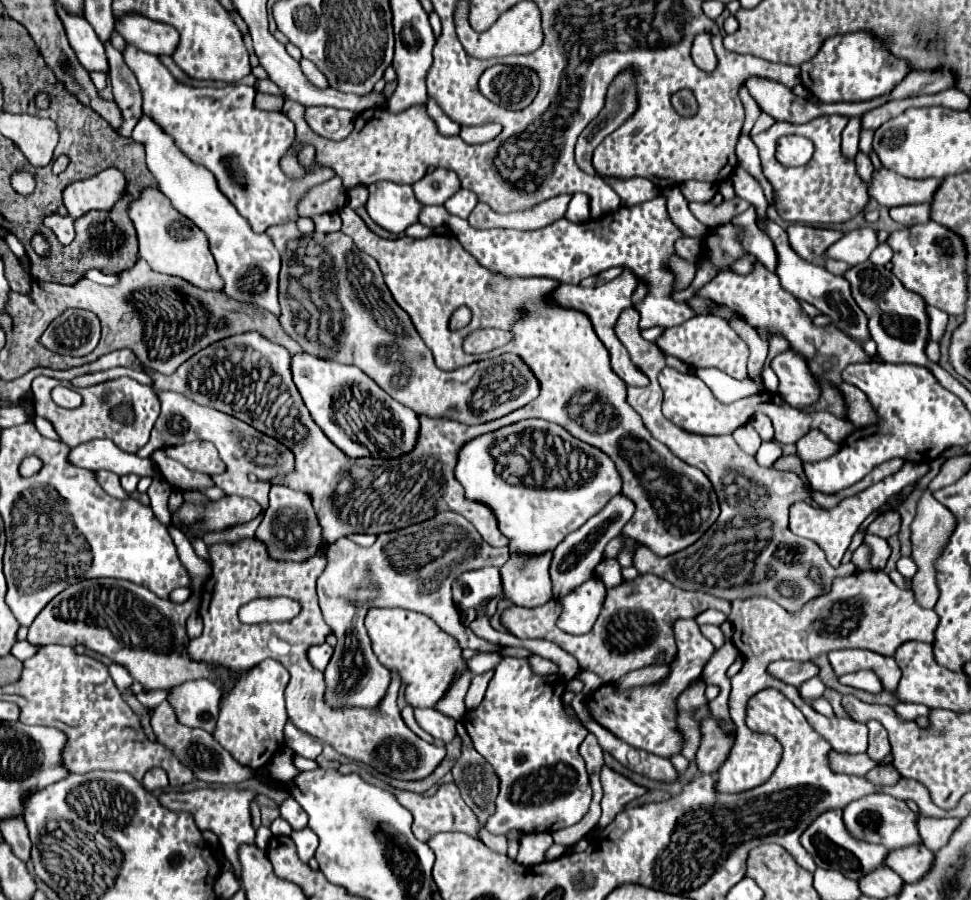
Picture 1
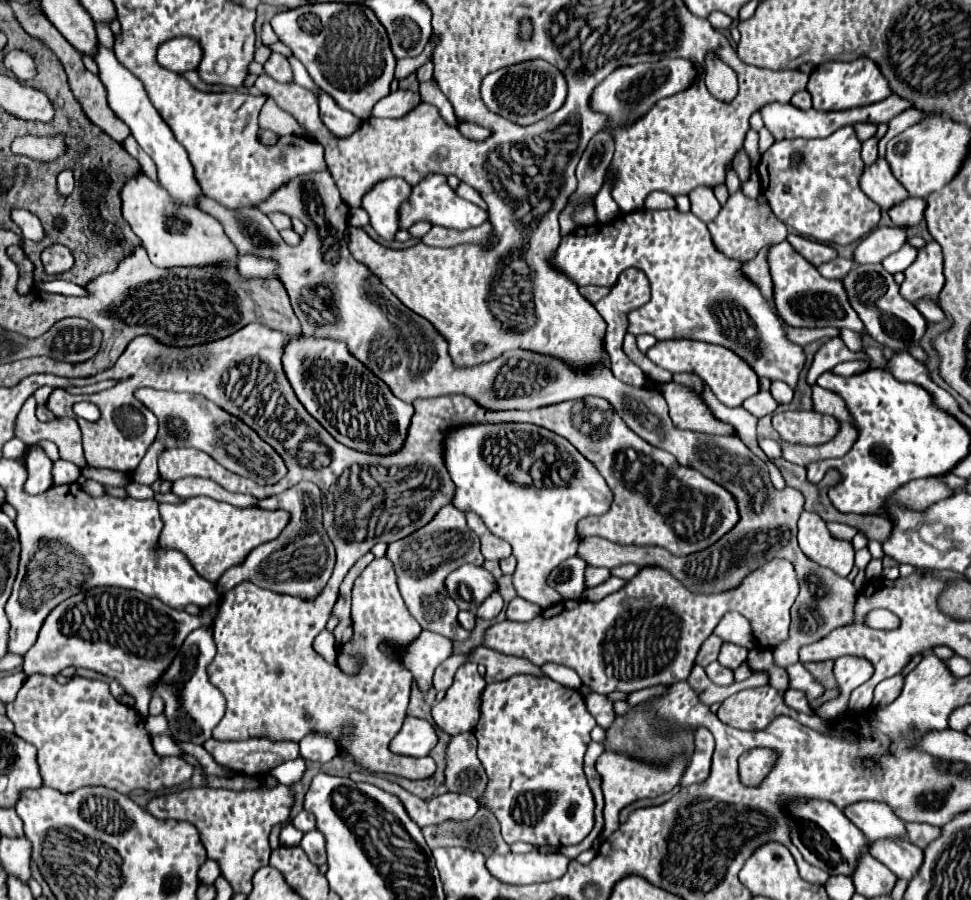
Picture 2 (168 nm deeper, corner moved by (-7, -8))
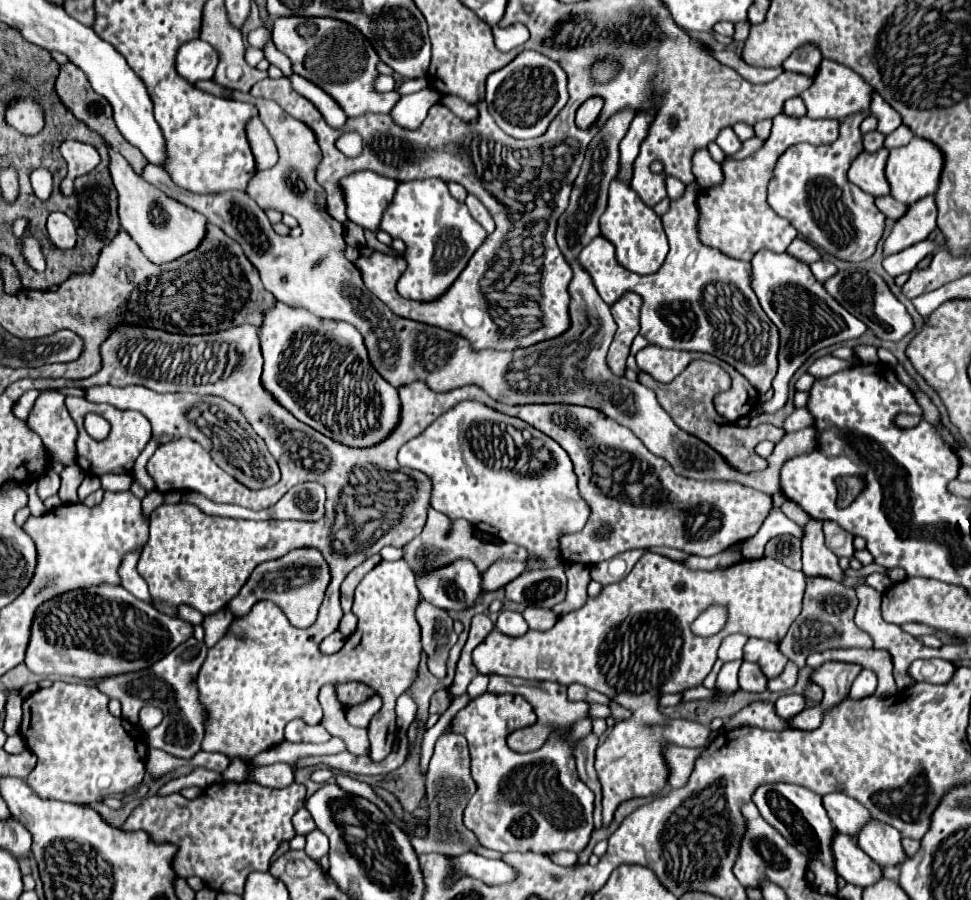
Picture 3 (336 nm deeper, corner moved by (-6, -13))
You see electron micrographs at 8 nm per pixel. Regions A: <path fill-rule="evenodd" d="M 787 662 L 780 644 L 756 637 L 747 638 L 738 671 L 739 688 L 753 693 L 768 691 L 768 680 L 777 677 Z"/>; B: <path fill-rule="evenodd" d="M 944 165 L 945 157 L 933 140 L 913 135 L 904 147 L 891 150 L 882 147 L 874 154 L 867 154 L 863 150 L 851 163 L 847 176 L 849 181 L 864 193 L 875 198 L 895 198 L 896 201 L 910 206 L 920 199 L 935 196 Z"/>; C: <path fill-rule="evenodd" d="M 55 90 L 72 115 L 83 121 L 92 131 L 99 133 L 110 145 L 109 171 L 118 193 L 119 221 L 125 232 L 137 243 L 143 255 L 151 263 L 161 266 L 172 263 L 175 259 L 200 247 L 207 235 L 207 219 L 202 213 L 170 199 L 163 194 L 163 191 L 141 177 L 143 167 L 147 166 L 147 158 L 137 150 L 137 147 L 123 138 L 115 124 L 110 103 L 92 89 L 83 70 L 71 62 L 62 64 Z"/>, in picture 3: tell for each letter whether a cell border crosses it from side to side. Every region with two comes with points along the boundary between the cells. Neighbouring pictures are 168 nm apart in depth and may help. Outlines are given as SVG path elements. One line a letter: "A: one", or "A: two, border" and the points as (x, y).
A: two, border (742, 660), (756, 662), (767, 680)
B: two, border (889, 150), (884, 168), (884, 175), (890, 188), (889, 196)
C: two, border (110, 148), (112, 147), (116, 150), (140, 174)

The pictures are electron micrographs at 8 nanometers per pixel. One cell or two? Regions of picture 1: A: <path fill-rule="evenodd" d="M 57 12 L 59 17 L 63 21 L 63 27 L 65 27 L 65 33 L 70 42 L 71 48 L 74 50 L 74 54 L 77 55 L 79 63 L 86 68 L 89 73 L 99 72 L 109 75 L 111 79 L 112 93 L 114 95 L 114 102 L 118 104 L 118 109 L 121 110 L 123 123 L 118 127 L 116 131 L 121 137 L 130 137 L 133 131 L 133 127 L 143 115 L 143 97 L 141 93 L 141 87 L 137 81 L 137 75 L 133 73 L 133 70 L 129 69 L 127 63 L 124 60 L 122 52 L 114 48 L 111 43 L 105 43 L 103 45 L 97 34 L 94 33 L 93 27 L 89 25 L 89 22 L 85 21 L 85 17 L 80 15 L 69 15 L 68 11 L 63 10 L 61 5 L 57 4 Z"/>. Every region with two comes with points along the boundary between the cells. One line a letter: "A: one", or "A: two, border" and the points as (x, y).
A: two, border (104, 45), (108, 62), (108, 74)

